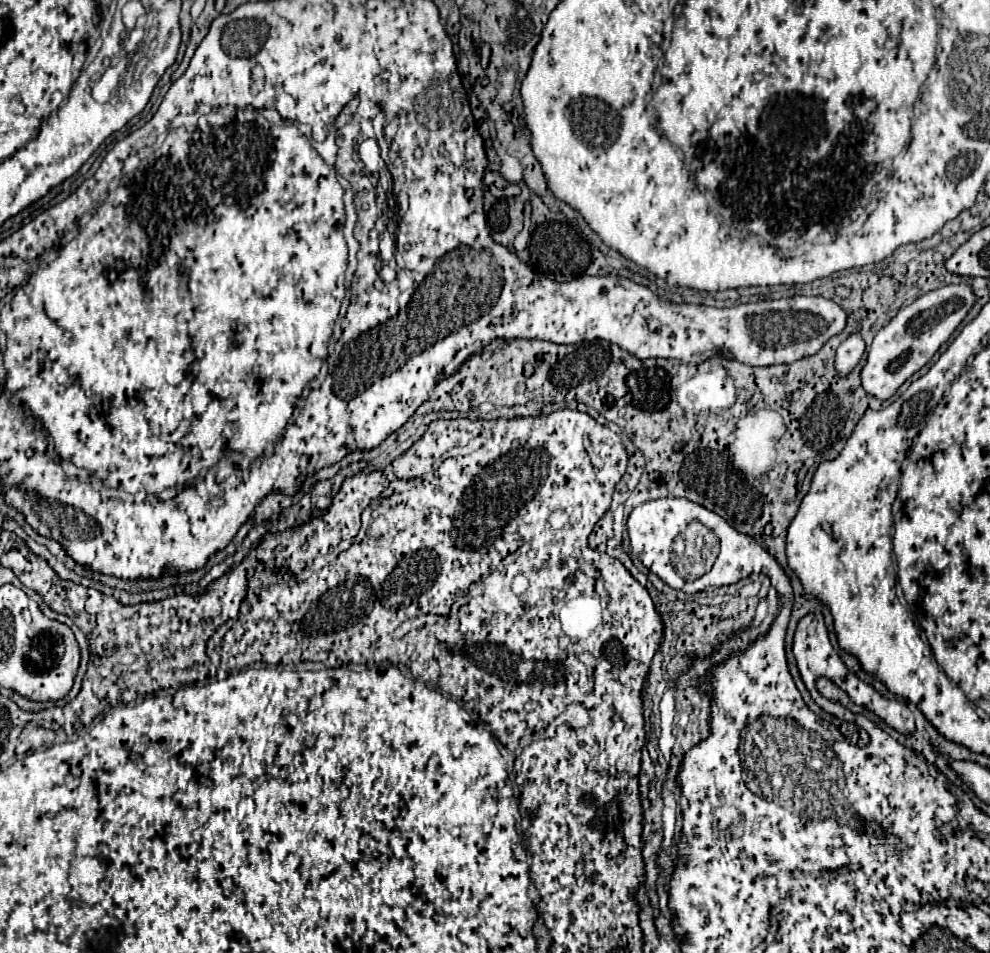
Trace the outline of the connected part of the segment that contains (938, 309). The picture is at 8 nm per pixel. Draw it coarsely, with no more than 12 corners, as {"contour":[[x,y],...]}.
{"contour":[[944,285],[872,341],[862,389],[880,401],[920,371],[974,295]]}

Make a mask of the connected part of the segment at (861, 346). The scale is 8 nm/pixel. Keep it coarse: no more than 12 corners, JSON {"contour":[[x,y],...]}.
{"contour":[[852,333],[836,351],[838,375],[848,375],[866,349]]}

